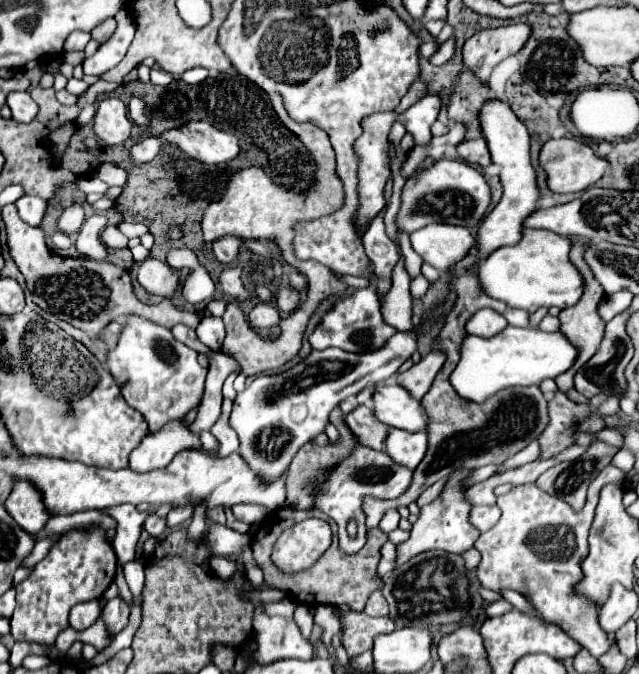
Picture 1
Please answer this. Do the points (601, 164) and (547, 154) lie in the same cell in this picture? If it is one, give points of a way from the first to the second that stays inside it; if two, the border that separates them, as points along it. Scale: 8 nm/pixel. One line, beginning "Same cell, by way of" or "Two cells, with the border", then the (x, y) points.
Same cell, by way of (574, 157)

